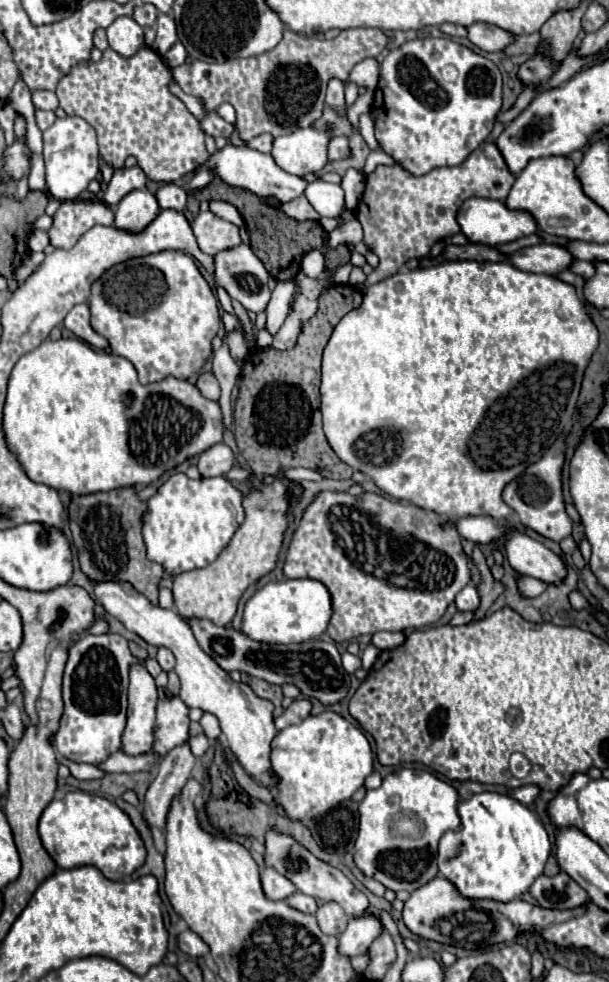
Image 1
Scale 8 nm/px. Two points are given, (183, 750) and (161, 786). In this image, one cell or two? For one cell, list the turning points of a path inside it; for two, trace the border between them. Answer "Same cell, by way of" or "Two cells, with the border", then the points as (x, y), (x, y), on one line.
Same cell, by way of (168, 762), (159, 785)

